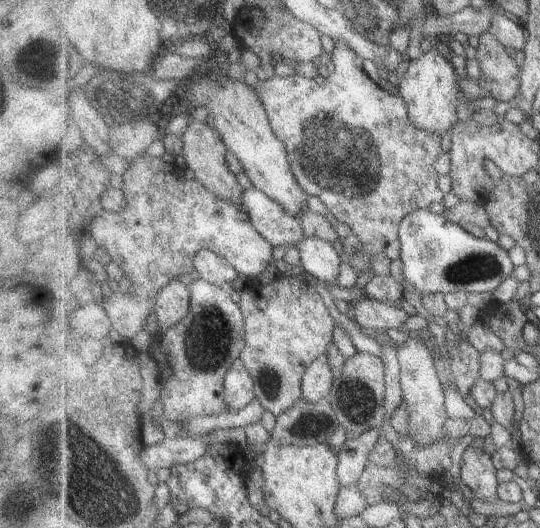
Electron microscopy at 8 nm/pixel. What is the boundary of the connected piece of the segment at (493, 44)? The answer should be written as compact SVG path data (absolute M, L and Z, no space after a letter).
M486 32L479 36L479 42L476 46L477 62L481 68L482 76L480 80L470 79L469 77L461 79L462 93L468 100L484 100L484 97L491 96L497 101L512 101L519 94L521 85L522 66L516 64L516 56L508 54L507 46L504 46L492 33Z

